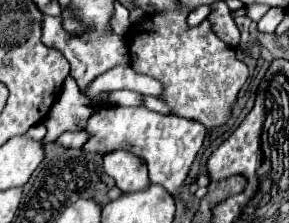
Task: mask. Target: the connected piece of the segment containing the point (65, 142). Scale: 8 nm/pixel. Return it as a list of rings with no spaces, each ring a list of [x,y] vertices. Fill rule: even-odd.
[[[78,131],[78,133],[64,133],[60,139],[56,139],[56,143],[62,147],[82,147],[88,139],[90,135],[86,131]]]

